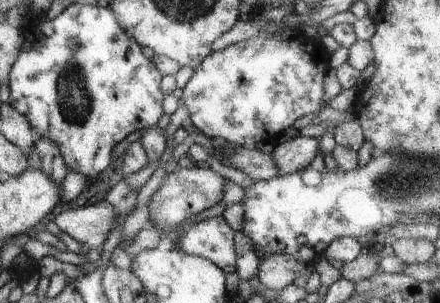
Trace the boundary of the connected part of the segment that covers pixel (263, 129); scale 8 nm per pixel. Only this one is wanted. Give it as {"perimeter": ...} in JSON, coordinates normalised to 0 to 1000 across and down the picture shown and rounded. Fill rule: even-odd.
{"perimeter":[[[686,116],[652,132],[584,119],[550,132],[477,172],[441,224],[441,244],[416,290],[411,327],[427,356],[441,416],[477,459],[502,459],[568,492],[582,492],[591,465],[627,475],[673,393],[736,360],[736,254],[752,224],[748,185],[732,142]]]}

